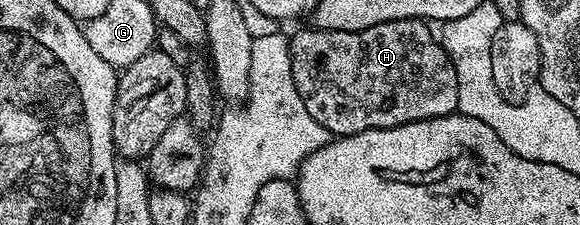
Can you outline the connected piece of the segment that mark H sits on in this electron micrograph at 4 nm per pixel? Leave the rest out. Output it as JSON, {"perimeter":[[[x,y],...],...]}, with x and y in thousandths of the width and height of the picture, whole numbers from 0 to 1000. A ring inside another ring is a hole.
{"perimeter":[[[726,80],[671,89],[628,133],[516,133],[500,156],[505,373],[533,516],[574,604],[614,596],[631,578],[662,578],[703,560],[734,524],[759,524],[790,493],[788,320],[767,231],[762,182]]]}

